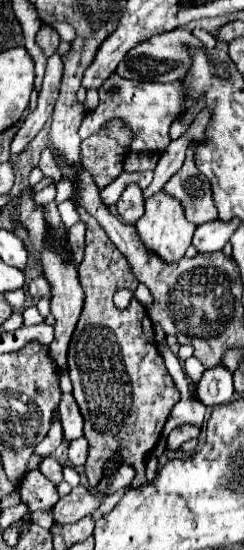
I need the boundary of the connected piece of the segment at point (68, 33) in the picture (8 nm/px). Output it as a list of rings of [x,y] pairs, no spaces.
[[[55,22],[49,25],[55,30],[57,30],[62,41],[71,43],[76,37],[74,28],[66,22]]]

